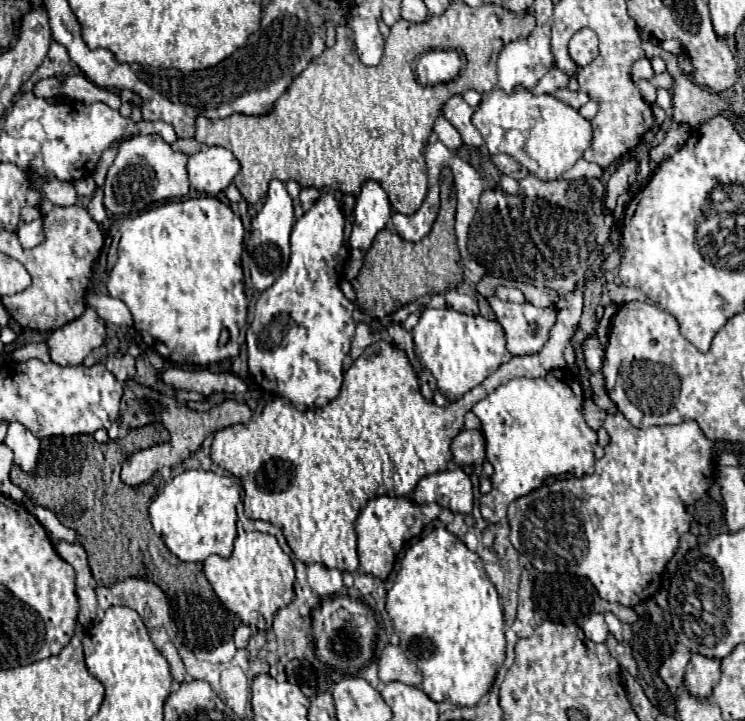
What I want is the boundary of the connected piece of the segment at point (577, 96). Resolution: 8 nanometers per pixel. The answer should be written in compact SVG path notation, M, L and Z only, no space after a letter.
M558 89L558 91L554 93L554 97L556 97L556 99L560 99L562 103L566 103L566 105L574 107L574 109L580 109L582 105L586 105L586 103L588 103L588 95L586 95L586 93L582 93L582 91Z

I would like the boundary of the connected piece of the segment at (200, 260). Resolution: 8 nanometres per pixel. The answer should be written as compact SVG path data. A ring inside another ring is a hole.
M198 197L198 199L162 203L160 207L150 209L148 213L142 213L142 215L132 217L132 219L124 219L120 225L120 233L122 233L122 239L118 245L118 261L116 261L116 265L108 277L108 291L112 297L118 297L128 305L128 309L134 317L134 329L140 331L144 343L172 363L194 363L194 365L206 367L206 365L218 363L226 357L236 357L238 355L238 333L246 325L246 311L248 311L241 265L241 255L244 249L244 226L240 217L234 215L232 209L228 205L224 205L222 201L218 201L216 197ZM222 329L230 331L230 341L224 347L218 345L218 337L220 337Z

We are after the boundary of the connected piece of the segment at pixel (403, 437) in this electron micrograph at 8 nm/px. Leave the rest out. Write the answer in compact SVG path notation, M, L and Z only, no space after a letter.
M580 281L574 291L566 293L566 295L560 295L560 299L558 299L556 305L554 305L554 307L556 307L556 323L550 327L550 337L548 337L548 341L544 343L544 347L542 347L540 353L534 353L534 355L516 355L516 357L512 357L508 363L500 365L484 383L480 383L478 387L470 389L464 397L460 397L458 401L454 401L450 407L438 407L438 405L434 405L434 403L428 403L428 401L420 395L418 377L416 377L416 373L412 371L412 365L408 363L406 353L400 351L400 349L396 349L396 347L392 347L392 345L388 345L388 343L384 343L384 341L380 341L378 345L376 345L376 343L370 345L370 347L354 361L354 365L344 373L344 383L342 383L340 395L338 395L334 401L330 401L326 407L316 409L314 413L312 413L312 411L298 411L288 399L276 397L276 399L270 401L270 403L264 407L264 411L262 411L258 417L254 417L248 425L232 425L232 427L226 427L226 429L216 431L216 433L214 433L214 441L212 441L210 459L212 459L218 467L230 471L234 477L238 477L238 479L242 481L242 487L244 487L244 491L246 491L246 495L244 495L244 513L246 513L246 517L248 517L248 519L270 521L272 525L280 527L280 529L284 531L284 537L286 537L286 541L288 541L288 545L290 545L290 549L292 549L292 553L294 553L294 557L296 557L298 561L302 561L302 563L306 563L306 565L322 563L322 565L326 565L326 567L330 567L330 569L336 567L336 569L340 569L340 571L354 573L354 571L358 569L354 521L356 521L356 517L360 515L360 511L366 507L366 503L368 503L370 499L374 499L374 497L378 497L378 495L406 497L406 495L418 485L418 481L420 481L422 477L428 477L428 475L446 471L446 465L448 465L448 461L450 461L450 441L462 431L462 427L464 427L464 415L466 415L480 399L484 399L488 393L492 393L498 385L508 383L508 381L514 379L514 377L544 377L548 371L566 367L564 347L566 347L566 343L570 341L570 337L574 335L574 329L578 327L578 321L580 321L580 315L582 315L582 291L584 291L584 281Z

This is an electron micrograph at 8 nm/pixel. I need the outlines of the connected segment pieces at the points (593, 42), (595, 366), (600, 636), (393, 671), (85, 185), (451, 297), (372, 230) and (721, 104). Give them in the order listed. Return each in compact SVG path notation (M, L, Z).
M592 29L578 31L570 41L570 57L582 67L592 63L596 59L596 53L598 53L598 37L596 33L592 33Z
M590 333L584 343L582 343L582 353L584 353L584 361L590 373L598 373L602 369L602 359L604 359L604 347L600 343L598 333Z
M594 613L584 625L582 625L584 633L588 639L596 641L596 643L604 643L608 637L608 627L604 623L604 615L602 613Z
M388 645L378 661L378 675L382 683L390 683L390 681L400 681L404 685L412 685L418 687L422 683L422 673L420 669L404 655L404 651L400 647L392 647Z
M84 177L84 179L76 181L74 187L76 187L76 193L78 193L80 197L90 197L90 195L96 191L96 183L94 183L92 177Z
M448 291L444 297L446 297L446 301L448 301L448 307L456 309L458 313L478 315L478 301L476 301L476 297L462 295L462 293L458 293L458 291Z
M366 181L360 195L356 197L354 209L354 227L350 235L350 245L366 251L376 233L388 227L392 217L392 205L386 191L376 181Z
M649 40L642 43L647 58L662 57L666 61L668 73L674 77L674 121L678 123L688 123L690 127L700 127L714 115L720 115L728 109L726 101L710 93L704 87L698 87L686 75L680 71L676 55L666 53L660 45L652 45Z

